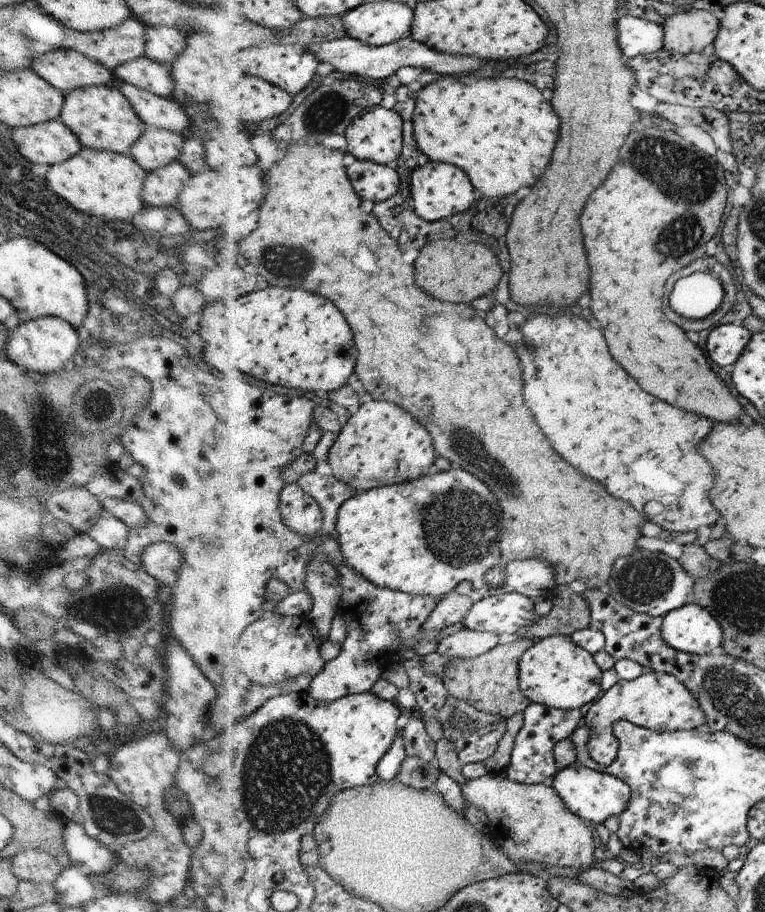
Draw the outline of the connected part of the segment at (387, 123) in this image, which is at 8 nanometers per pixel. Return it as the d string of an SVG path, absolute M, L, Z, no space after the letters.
M384 105L373 106L362 112L347 130L348 151L357 159L374 161L381 165L396 165L403 156L405 147L404 117L395 108L389 109Z

